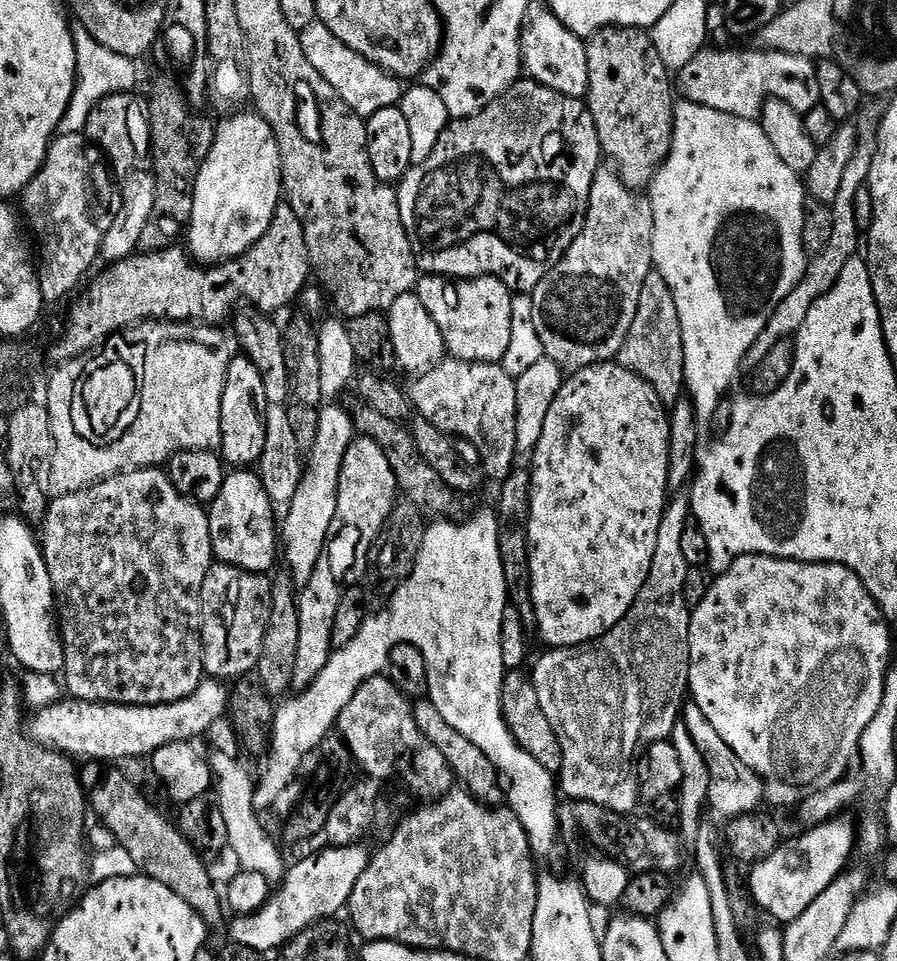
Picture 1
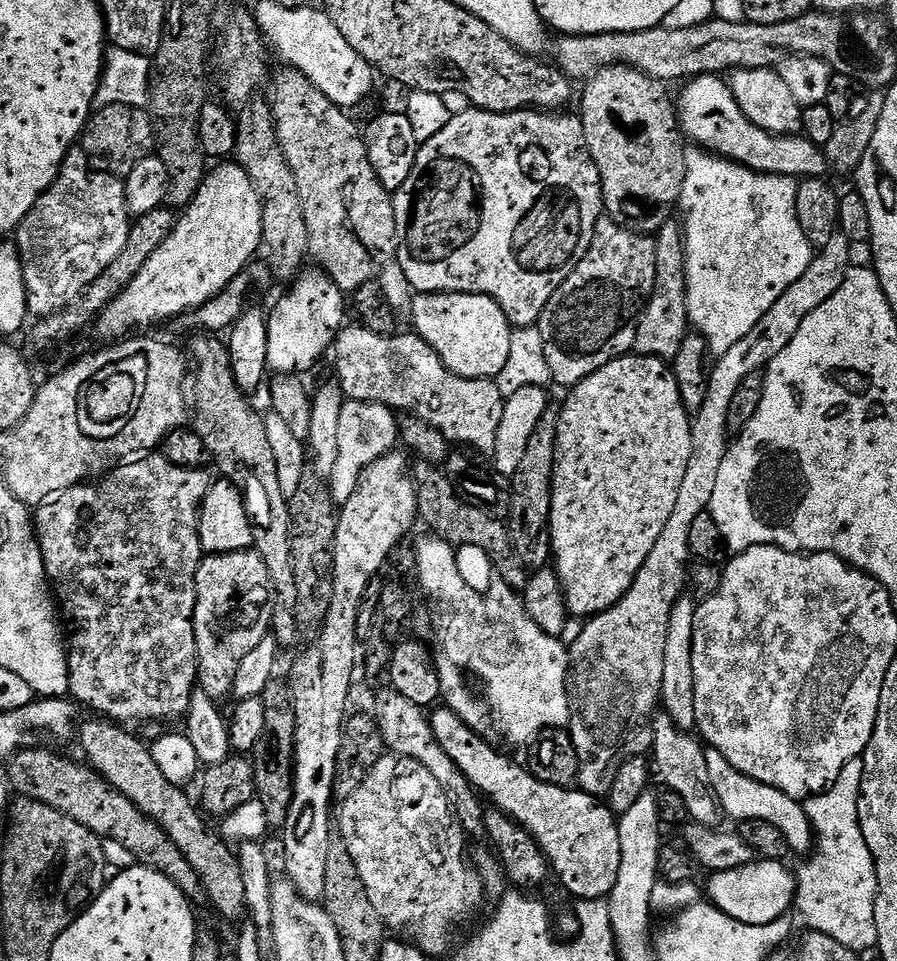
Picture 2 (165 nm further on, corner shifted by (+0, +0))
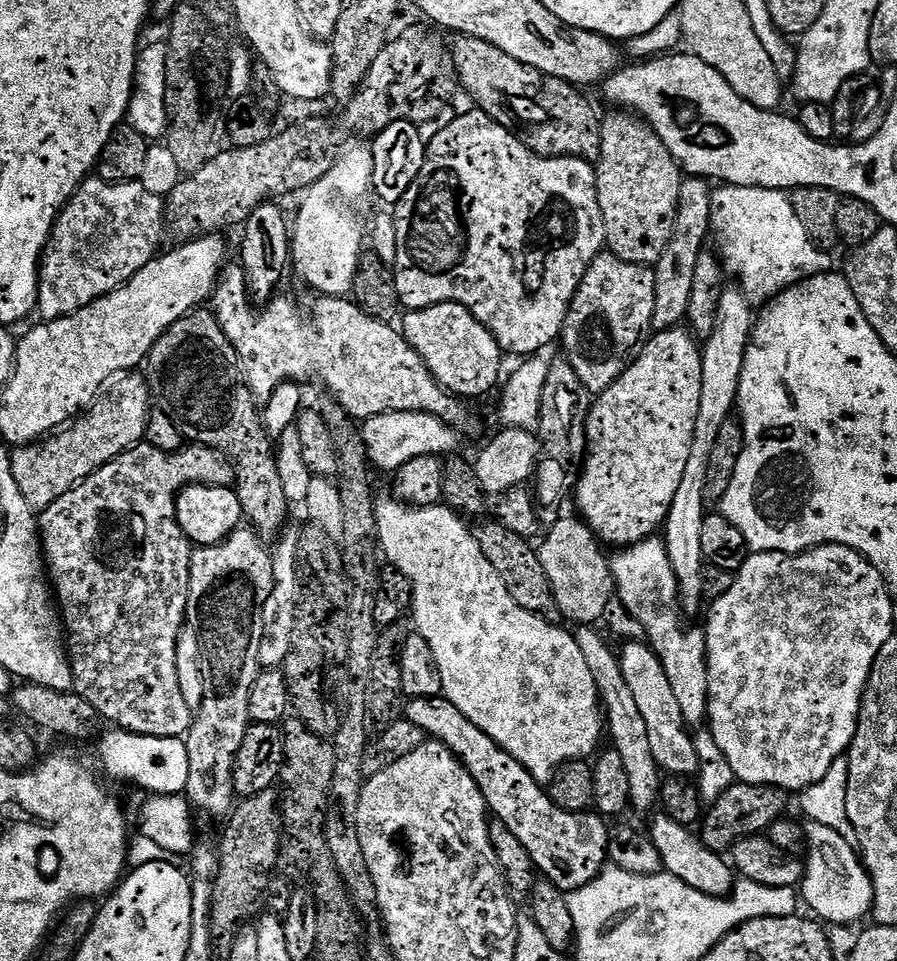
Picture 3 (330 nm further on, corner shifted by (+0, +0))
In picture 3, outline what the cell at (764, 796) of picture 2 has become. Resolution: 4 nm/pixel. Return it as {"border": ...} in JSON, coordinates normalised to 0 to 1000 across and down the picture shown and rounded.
{"border":[[[904,855],[896,857],[896,869],[896,915],[890,921],[890,928],[895,940],[896,937],[901,940],[900,948],[920,963],[954,961],[962,953],[967,954],[972,947],[972,913],[968,911],[951,875],[939,872],[939,868],[925,860]]]}

